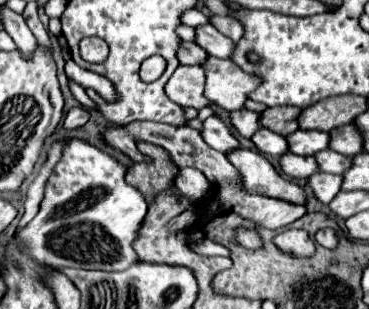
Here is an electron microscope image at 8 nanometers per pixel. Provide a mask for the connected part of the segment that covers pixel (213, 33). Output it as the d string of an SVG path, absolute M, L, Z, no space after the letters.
M200 24L194 30L196 30L194 42L200 48L204 48L210 56L230 58L232 50L234 50L234 42L230 38L226 38L224 34L220 34L212 24Z

